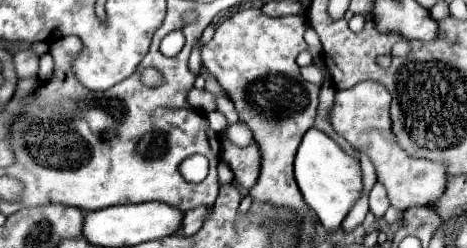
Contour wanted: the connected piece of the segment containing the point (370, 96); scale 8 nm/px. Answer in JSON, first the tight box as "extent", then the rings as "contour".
{"extent":[329,81,445,211],"contour":[[[361,81],[351,89],[337,91],[335,103],[329,109],[329,123],[337,135],[347,139],[347,143],[365,153],[375,165],[377,181],[387,189],[389,201],[395,209],[405,211],[409,207],[427,207],[445,189],[445,165],[427,159],[409,157],[393,139],[391,119],[389,119],[391,95],[379,81]]]}

